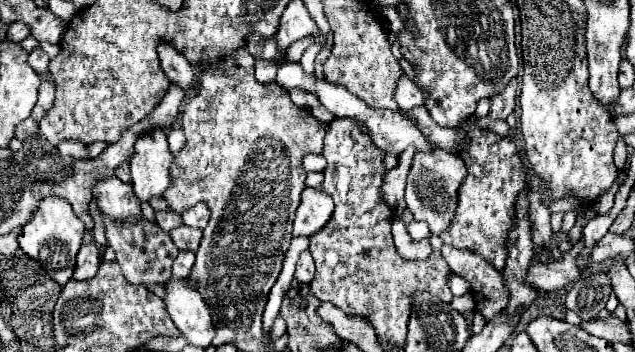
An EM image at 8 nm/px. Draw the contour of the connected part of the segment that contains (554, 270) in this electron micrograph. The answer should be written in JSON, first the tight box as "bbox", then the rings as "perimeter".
{"bbox":[526,240,584,290],"perimeter":[[[582,240],[574,244],[574,248],[560,260],[552,260],[550,264],[532,260],[526,280],[530,280],[530,284],[534,284],[538,290],[560,290],[568,286],[570,282],[580,278],[580,268],[576,266],[576,248],[580,246],[584,246]]]}

